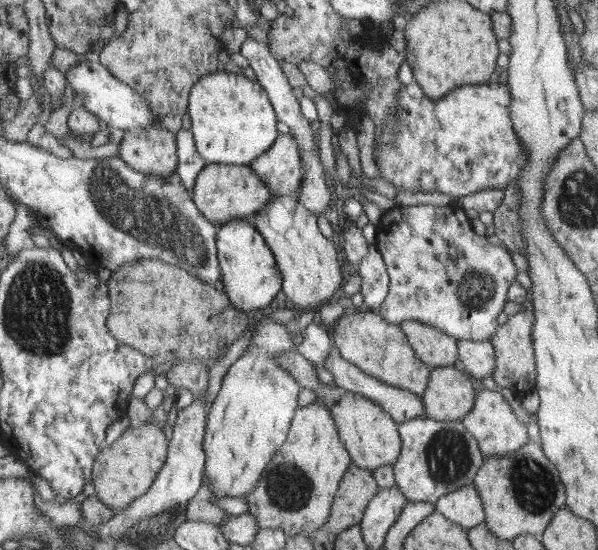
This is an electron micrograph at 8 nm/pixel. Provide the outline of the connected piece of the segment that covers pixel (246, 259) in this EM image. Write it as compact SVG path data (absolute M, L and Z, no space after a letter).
M240 218L222 224L217 231L217 248L221 281L234 307L244 312L262 309L268 307L276 295L283 291L283 277L276 256L252 220Z

